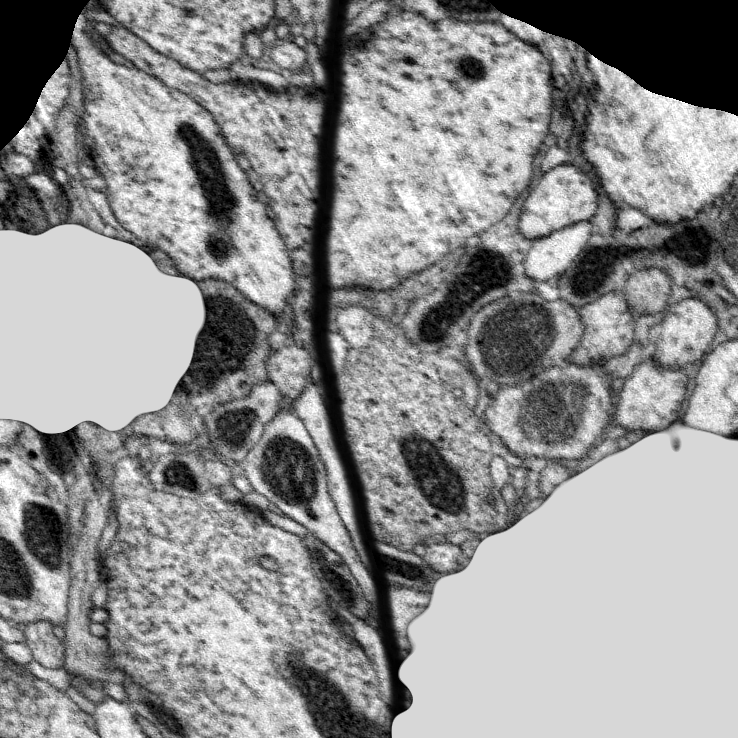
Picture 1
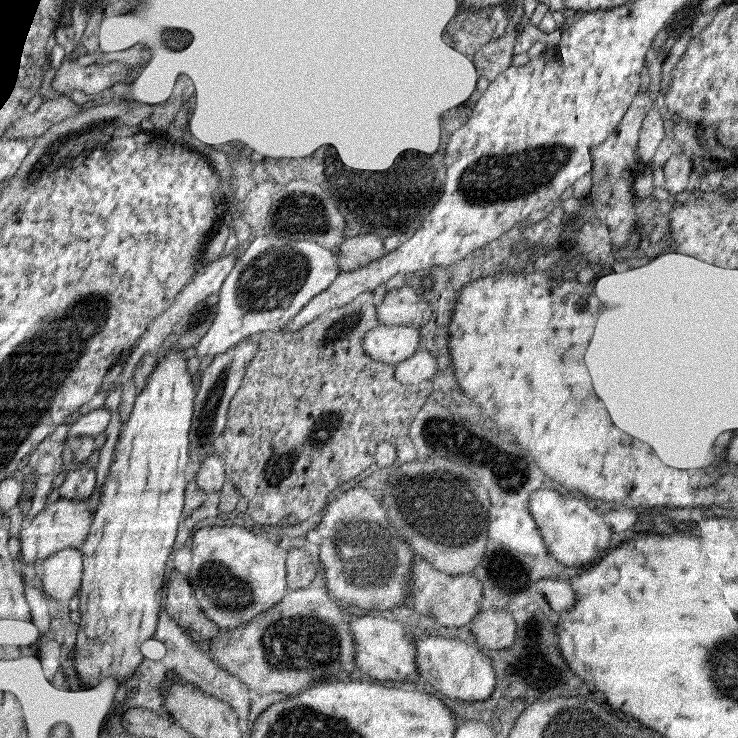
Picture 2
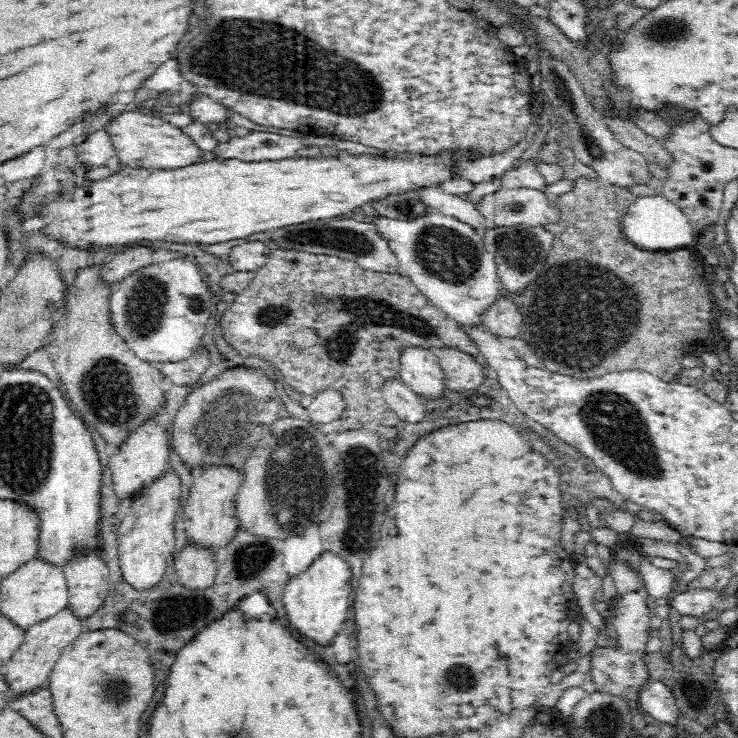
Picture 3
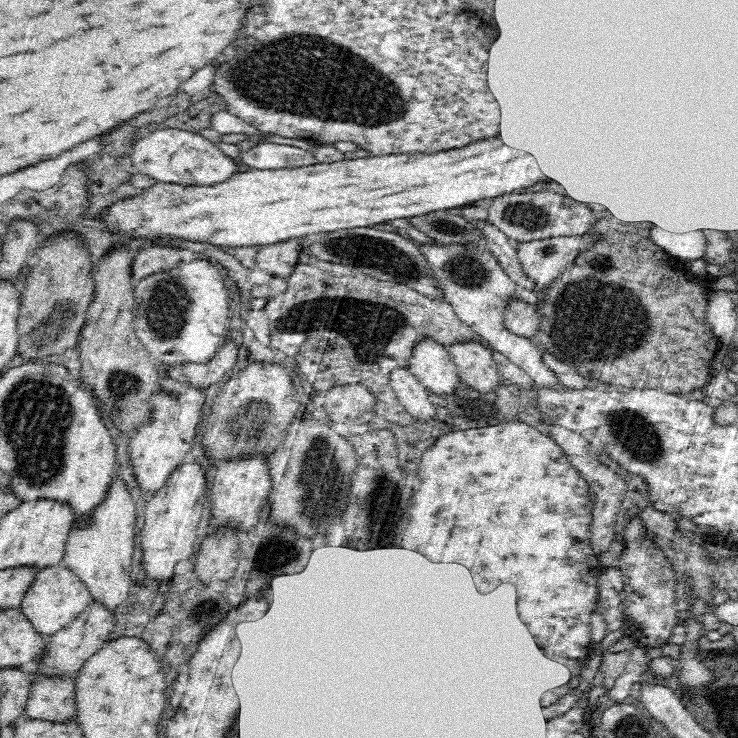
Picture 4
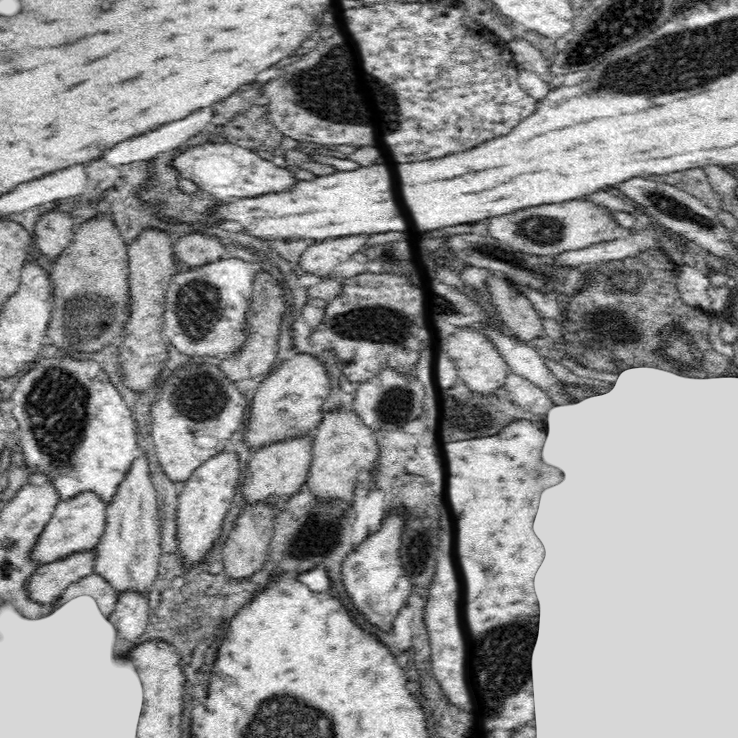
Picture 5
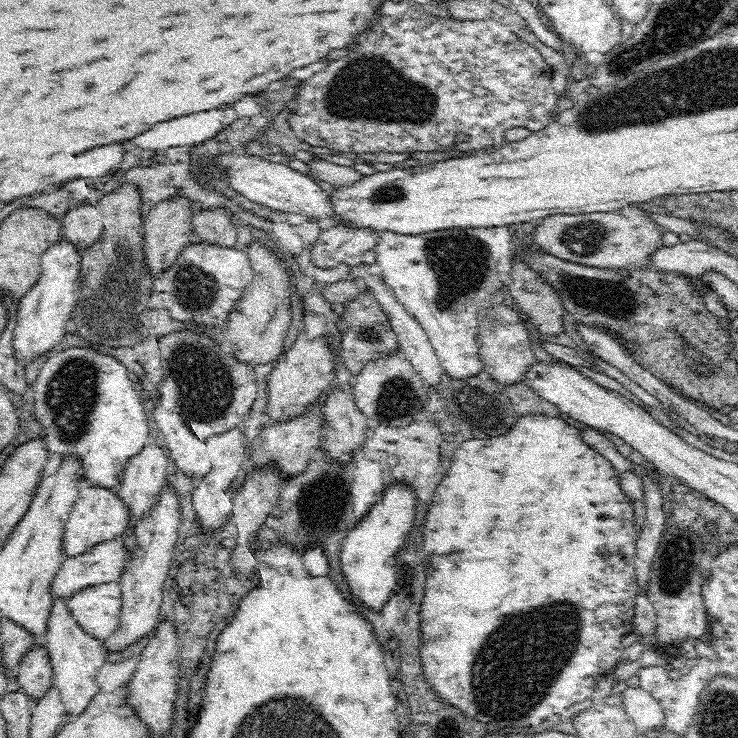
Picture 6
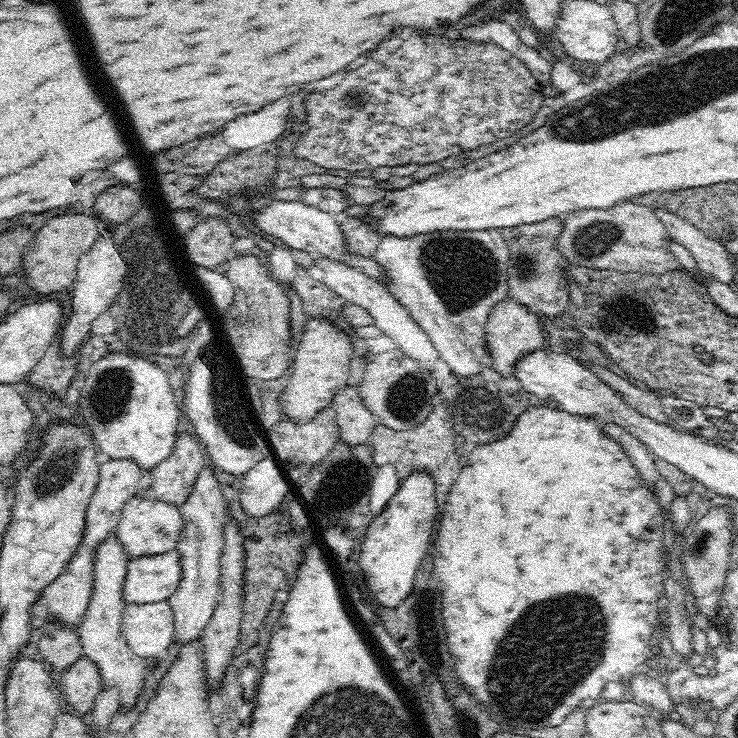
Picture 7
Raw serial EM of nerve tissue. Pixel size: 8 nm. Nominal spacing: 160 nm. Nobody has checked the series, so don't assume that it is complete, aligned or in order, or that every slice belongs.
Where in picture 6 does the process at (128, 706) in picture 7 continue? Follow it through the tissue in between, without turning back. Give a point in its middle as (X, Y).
(74, 658)

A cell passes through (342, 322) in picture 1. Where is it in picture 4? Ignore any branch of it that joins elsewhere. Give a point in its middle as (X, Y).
(414, 398)

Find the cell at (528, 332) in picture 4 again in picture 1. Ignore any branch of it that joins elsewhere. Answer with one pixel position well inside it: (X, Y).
(290, 368)

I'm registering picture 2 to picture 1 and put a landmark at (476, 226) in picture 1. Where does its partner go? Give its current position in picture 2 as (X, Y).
(532, 474)

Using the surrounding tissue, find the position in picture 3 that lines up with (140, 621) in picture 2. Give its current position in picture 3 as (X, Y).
(61, 235)

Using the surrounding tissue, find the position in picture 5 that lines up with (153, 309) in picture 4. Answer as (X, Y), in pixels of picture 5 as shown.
(164, 306)

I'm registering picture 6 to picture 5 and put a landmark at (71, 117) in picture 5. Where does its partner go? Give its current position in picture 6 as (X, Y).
(74, 92)

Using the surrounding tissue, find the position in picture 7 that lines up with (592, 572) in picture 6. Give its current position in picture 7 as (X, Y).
(589, 565)

